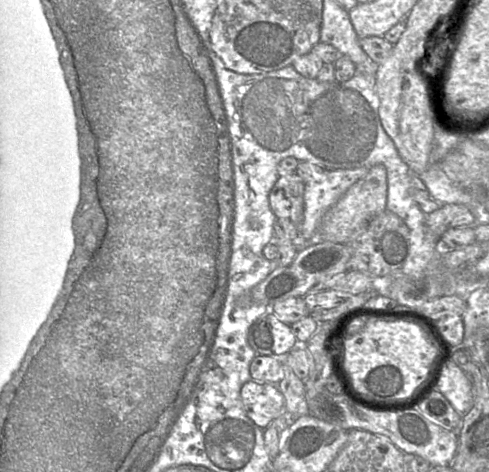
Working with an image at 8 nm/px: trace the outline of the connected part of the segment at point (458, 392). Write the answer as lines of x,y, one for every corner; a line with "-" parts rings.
451,359
441,370
436,391
442,393
461,415
472,406
470,384
463,371

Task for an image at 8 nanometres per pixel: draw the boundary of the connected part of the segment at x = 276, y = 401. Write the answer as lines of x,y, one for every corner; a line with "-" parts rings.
250,380
240,391
240,398
247,416
265,429
285,410
285,400
278,385

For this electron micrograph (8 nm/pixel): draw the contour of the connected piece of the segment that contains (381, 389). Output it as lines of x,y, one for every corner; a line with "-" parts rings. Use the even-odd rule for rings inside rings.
370,317
359,332
349,335
344,342
344,366
354,389
366,398
379,401
417,397
432,379
442,354
442,346
428,327
405,320
388,321

